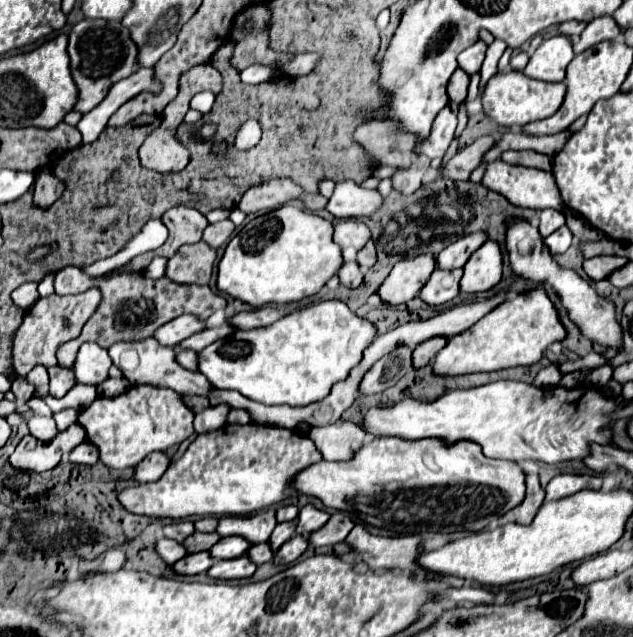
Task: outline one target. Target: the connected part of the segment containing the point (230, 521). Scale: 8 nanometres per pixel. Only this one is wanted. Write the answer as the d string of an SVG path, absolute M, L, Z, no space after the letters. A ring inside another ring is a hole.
M266 508L246 516L224 516L218 520L216 532L220 532L222 536L242 536L250 544L268 542L276 526L274 514L276 514L274 508Z

